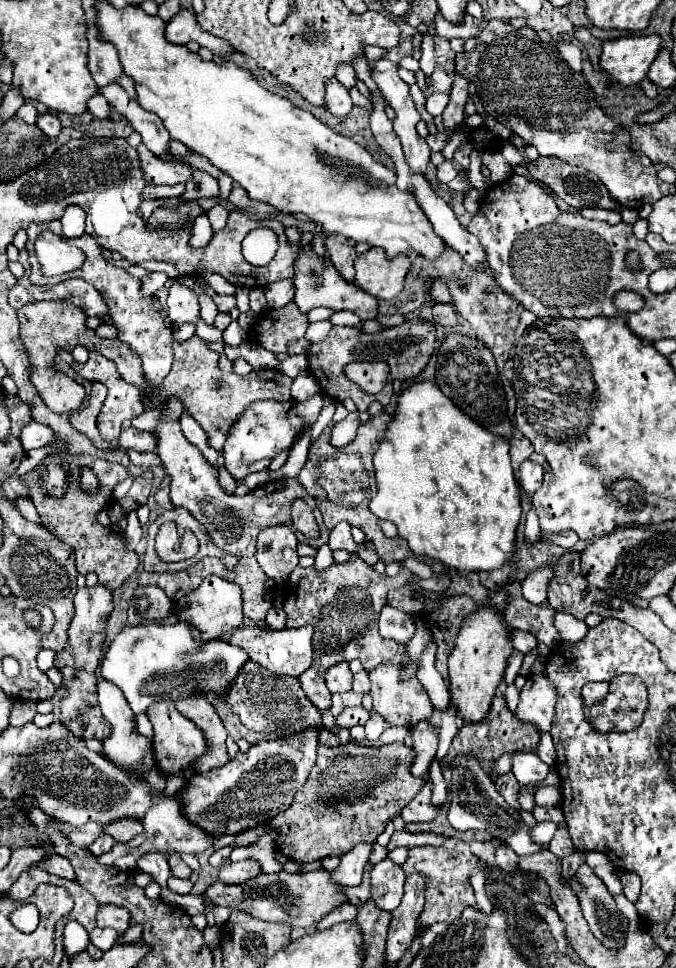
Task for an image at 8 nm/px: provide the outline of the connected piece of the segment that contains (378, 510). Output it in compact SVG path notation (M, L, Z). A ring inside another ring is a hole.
M420 381L420 383L412 383L408 389L404 389L398 397L398 405L396 411L384 431L384 437L374 453L374 475L376 475L376 487L378 493L374 495L374 499L370 501L370 509L374 511L374 515L378 519L388 519L398 527L398 535L402 539L408 541L410 549L416 555L428 555L436 561L442 561L448 567L456 567L462 575L470 573L470 571L492 571L492 569L500 569L514 553L516 549L516 527L520 523L520 489L518 483L514 479L514 471L510 465L510 441L504 437L496 437L494 433L486 431L482 425L478 425L474 419L470 419L466 413L462 413L452 401L450 397L446 397L440 387L432 381Z

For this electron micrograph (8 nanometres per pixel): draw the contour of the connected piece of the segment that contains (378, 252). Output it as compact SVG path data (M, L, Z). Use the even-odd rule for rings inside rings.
M370 247L366 253L356 257L354 267L354 283L366 293L388 301L402 291L410 261L406 255L386 259L386 253L380 247Z

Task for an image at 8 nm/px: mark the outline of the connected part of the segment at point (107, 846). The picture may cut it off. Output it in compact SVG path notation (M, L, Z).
M102 833L88 849L90 849L90 853L94 855L94 857L100 857L102 853L106 853L106 851L110 851L112 849L112 845L114 845L114 839L110 837L110 835L106 835L106 833Z

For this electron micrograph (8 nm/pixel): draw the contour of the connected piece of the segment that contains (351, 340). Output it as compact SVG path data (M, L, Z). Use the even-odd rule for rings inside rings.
M412 319L404 321L400 327L388 327L382 333L360 333L350 327L332 327L328 337L320 343L310 345L308 349L308 371L318 379L322 391L332 399L352 399L358 395L358 387L350 383L344 375L344 367L352 361L386 361L390 365L390 381L392 379L412 379L416 377L436 347L436 327L434 323Z

